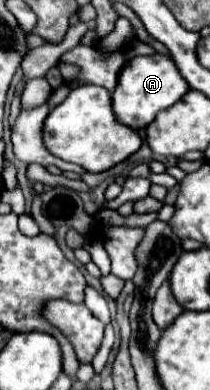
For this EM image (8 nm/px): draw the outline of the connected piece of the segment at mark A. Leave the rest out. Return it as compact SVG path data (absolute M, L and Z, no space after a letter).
M153 53L147 57L133 57L119 73L117 87L113 91L113 111L117 121L131 129L145 129L159 111L175 105L189 91L187 81L181 77L171 57Z

